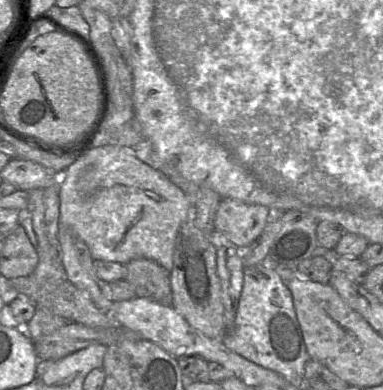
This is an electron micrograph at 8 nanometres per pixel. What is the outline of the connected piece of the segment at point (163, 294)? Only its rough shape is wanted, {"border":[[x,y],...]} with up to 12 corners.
{"border":[[150,259],[126,265],[136,297],[172,306],[170,271]]}

